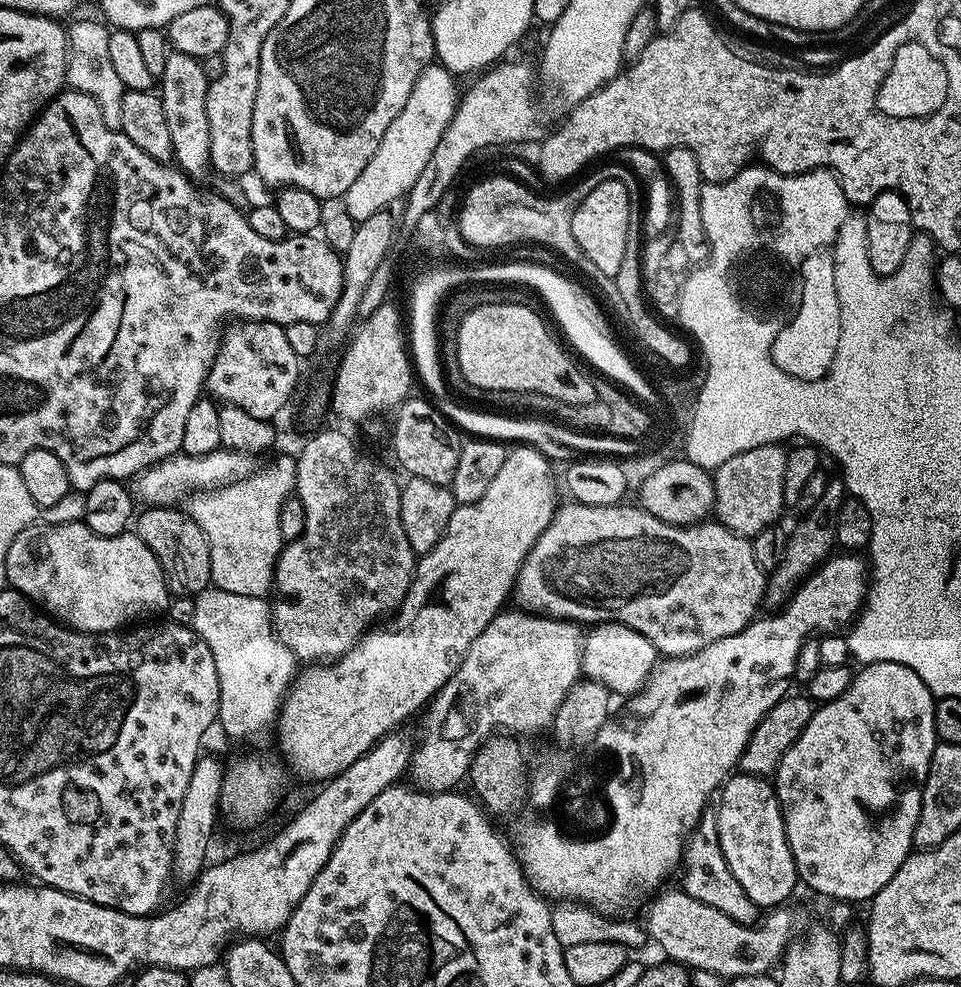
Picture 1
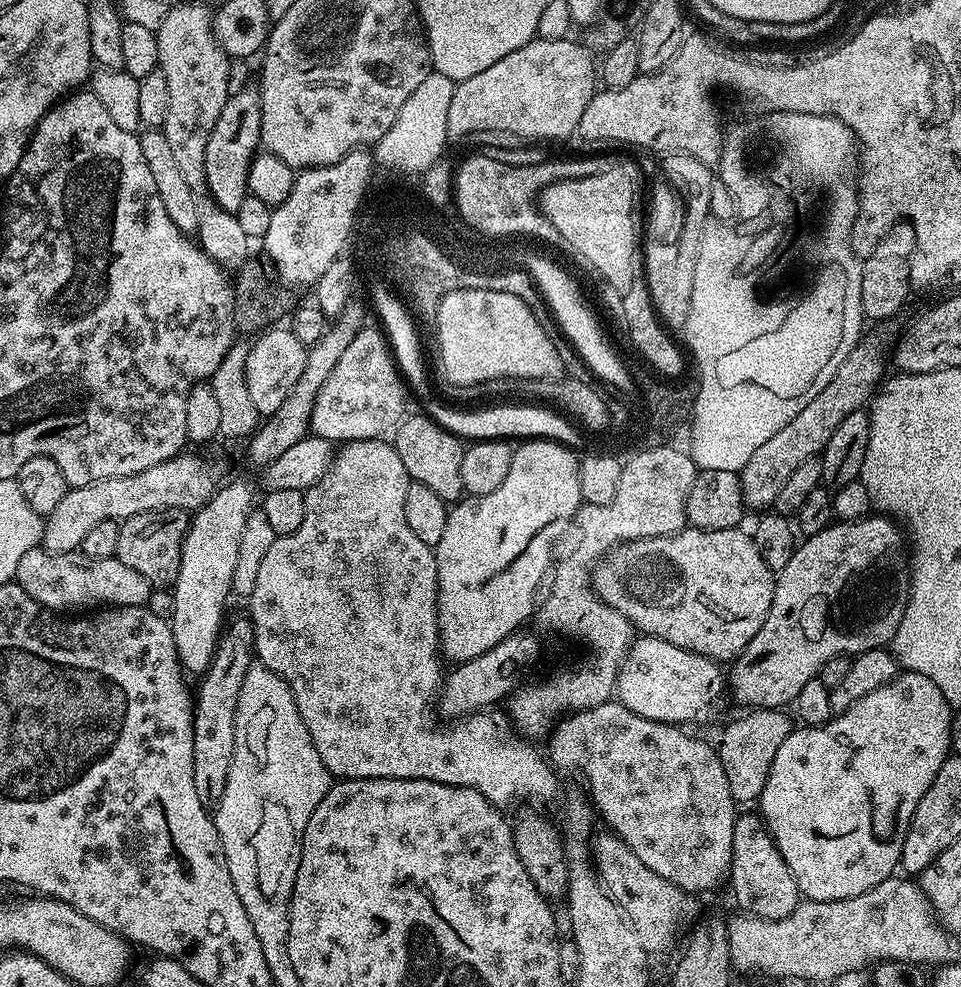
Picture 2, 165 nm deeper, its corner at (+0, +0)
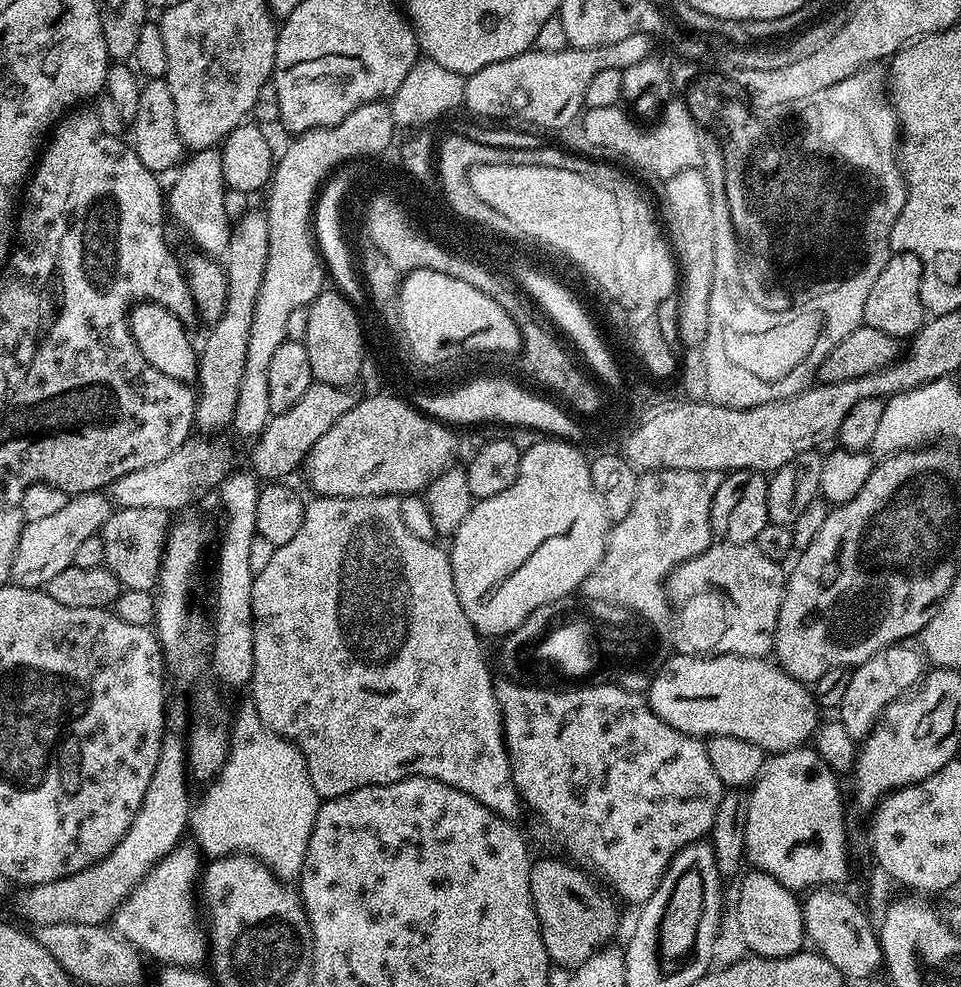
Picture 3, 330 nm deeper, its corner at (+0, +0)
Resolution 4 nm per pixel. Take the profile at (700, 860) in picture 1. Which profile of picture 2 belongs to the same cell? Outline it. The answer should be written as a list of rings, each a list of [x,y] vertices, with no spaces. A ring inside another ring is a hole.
[[[609,702],[602,706],[594,706],[590,710],[565,715],[550,733],[546,756],[553,769],[559,770],[561,773],[563,773],[562,771],[580,771],[584,775],[584,780],[588,783],[589,793],[587,792],[587,795],[590,797],[590,803],[598,813],[599,819],[601,816],[609,824],[605,825],[619,836],[622,842],[626,842],[626,846],[630,846],[630,850],[634,850],[634,854],[638,854],[638,858],[642,858],[642,862],[647,868],[654,870],[654,874],[674,882],[674,886],[678,886],[682,890],[701,894],[700,892],[708,892],[711,888],[718,887],[723,880],[725,883],[729,879],[732,871],[732,847],[734,846],[734,826],[738,815],[738,805],[734,794],[730,792],[730,781],[726,778],[726,770],[720,761],[719,751],[713,745],[711,748],[706,741],[699,740],[698,737],[691,736],[690,733],[684,731],[688,730],[674,724],[663,724],[657,720],[642,718],[642,714],[634,714],[634,710],[630,710],[624,704]]]

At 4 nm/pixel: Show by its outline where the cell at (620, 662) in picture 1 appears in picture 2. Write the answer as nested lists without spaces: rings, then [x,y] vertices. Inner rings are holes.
[[[641,635],[633,641],[628,657],[616,680],[615,695],[642,718],[663,724],[687,725],[687,720],[704,724],[726,696],[726,672],[717,661],[690,650],[682,650],[657,636]]]

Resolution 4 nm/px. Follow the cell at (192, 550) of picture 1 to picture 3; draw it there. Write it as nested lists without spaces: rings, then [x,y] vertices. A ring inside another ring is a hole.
[[[117,507],[112,517],[100,527],[104,551],[103,567],[110,569],[118,578],[121,589],[152,592],[160,579],[160,563],[164,557],[164,544],[168,540],[169,513],[153,507],[133,509]]]

